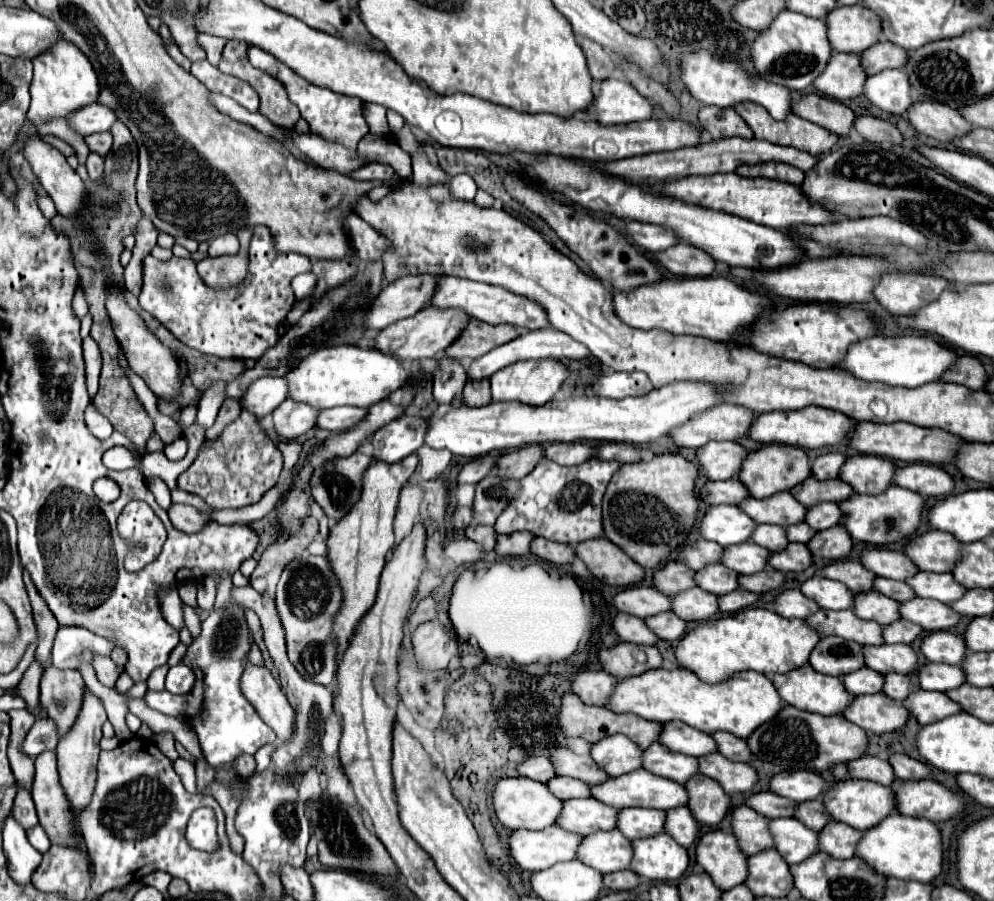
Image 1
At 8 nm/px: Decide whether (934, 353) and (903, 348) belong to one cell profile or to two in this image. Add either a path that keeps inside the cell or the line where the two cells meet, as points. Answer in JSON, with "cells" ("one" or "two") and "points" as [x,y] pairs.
{"cells":"one","points":[[915,358]]}

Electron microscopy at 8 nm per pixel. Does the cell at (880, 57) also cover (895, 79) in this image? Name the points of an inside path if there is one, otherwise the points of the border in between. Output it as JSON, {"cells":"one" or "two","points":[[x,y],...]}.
{"cells":"two","points":[[869,77],[873,76],[874,74],[878,74],[878,72],[882,72],[882,70],[903,69]]}

